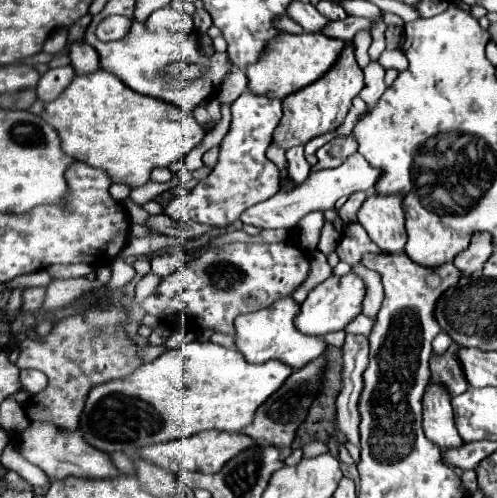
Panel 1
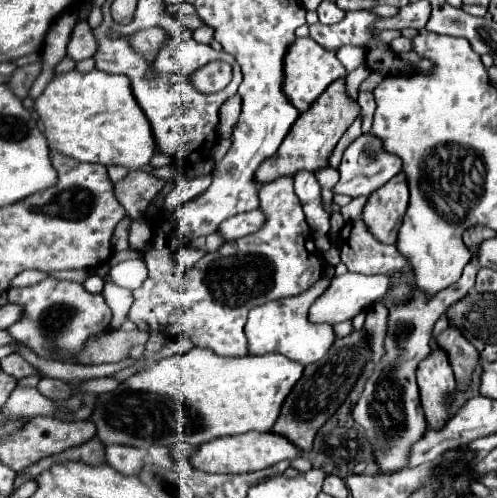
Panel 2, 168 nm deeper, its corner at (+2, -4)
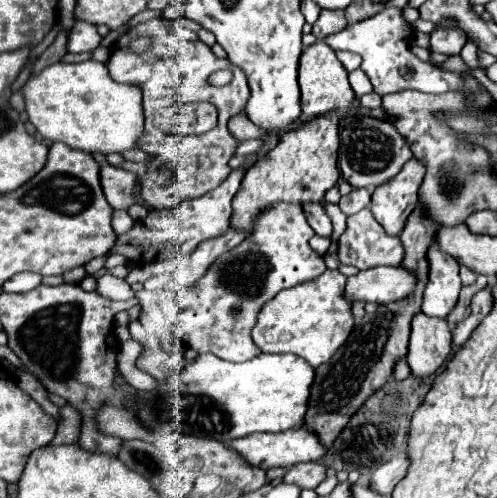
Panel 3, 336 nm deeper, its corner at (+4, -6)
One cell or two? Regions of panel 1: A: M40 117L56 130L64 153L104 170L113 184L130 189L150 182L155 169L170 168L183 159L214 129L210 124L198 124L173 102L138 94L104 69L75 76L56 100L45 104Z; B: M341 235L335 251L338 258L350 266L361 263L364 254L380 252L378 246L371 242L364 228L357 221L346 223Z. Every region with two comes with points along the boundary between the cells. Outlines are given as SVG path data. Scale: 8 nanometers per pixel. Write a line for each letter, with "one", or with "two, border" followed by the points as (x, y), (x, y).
A: one
B: one

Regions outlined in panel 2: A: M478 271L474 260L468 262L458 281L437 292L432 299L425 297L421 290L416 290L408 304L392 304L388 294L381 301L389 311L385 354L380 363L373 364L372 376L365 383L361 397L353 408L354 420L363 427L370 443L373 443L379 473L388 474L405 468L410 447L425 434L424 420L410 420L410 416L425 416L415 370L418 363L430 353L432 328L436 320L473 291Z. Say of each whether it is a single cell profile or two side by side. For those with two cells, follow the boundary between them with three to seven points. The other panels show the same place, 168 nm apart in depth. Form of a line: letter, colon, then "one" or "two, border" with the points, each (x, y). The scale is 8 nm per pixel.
A: one

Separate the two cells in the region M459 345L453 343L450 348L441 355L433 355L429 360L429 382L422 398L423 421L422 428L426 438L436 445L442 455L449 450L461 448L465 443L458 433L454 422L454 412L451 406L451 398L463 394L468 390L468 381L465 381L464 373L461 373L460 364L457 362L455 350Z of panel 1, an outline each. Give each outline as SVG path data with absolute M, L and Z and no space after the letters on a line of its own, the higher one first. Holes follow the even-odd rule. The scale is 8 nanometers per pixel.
M453 343L444 354L433 355L429 360L430 375L427 387L441 386L451 398L463 394L469 387L456 359L455 350L458 348L459 345Z
M441 386L427 387L423 398L422 428L426 438L436 445L442 455L461 448L465 443L454 422L451 396Z

